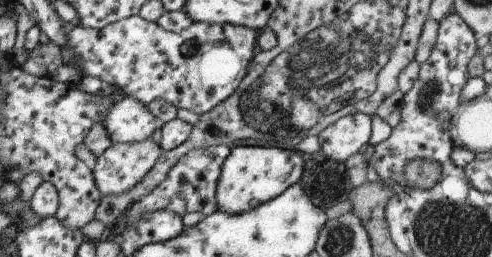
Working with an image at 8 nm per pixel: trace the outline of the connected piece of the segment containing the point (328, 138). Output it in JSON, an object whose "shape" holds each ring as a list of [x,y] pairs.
{"shape":[[[362,113],[343,116],[327,126],[318,137],[320,151],[336,162],[343,162],[368,142],[370,117]]]}

